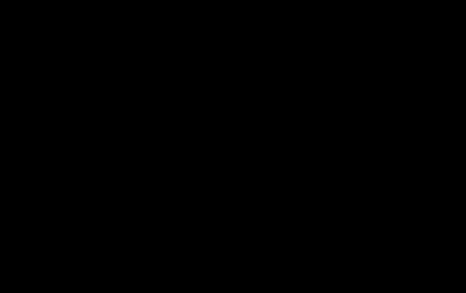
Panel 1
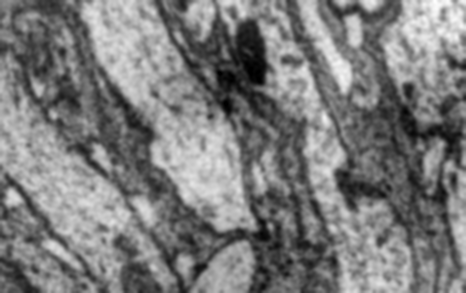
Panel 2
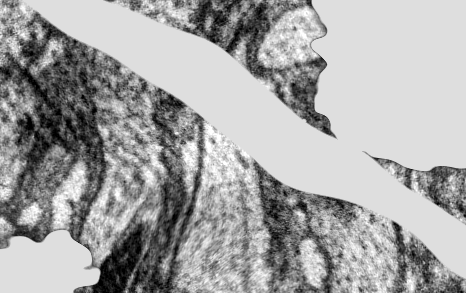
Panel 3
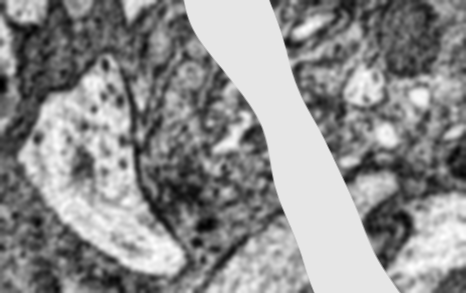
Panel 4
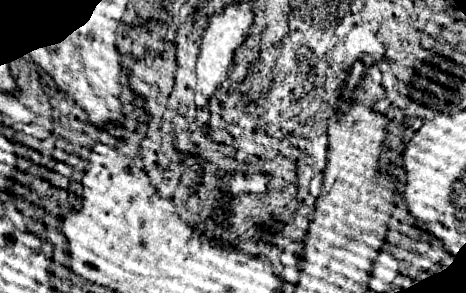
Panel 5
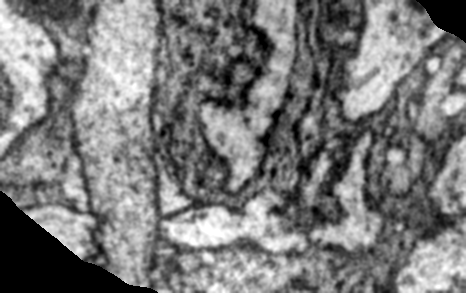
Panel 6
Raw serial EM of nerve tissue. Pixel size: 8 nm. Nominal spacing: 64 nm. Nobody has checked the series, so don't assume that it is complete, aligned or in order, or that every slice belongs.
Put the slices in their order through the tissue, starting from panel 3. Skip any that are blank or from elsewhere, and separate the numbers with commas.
3, 2, 6, 5, 4

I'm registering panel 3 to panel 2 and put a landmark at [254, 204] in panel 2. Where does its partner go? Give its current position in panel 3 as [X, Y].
[199, 142]

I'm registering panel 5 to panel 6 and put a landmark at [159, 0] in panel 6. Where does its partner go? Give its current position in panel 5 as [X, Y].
[338, 64]

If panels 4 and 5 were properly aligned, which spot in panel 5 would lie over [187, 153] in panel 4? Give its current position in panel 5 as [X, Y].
[215, 168]

